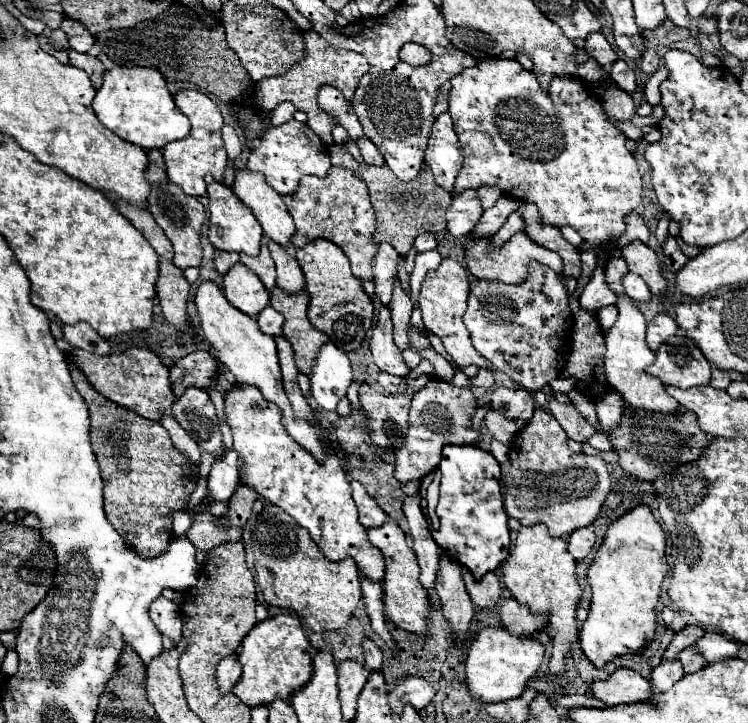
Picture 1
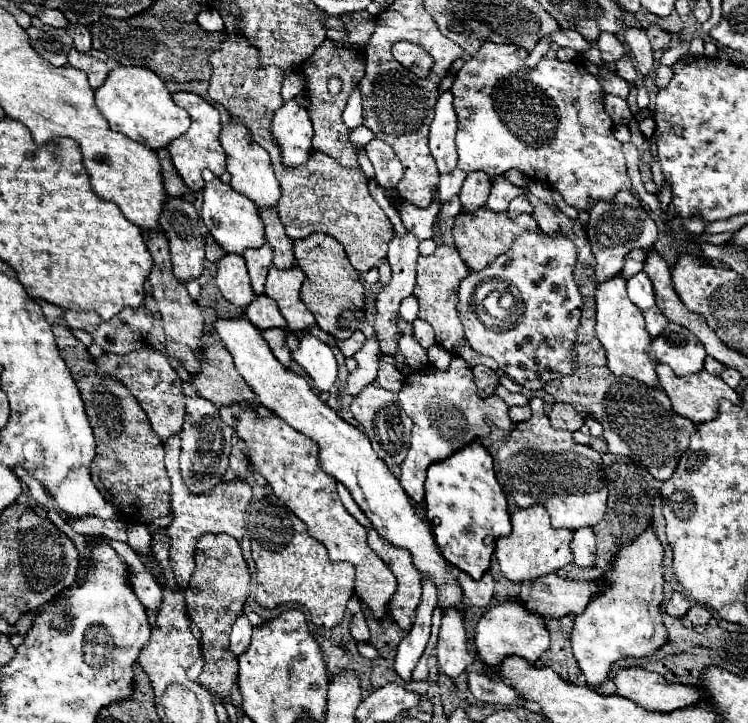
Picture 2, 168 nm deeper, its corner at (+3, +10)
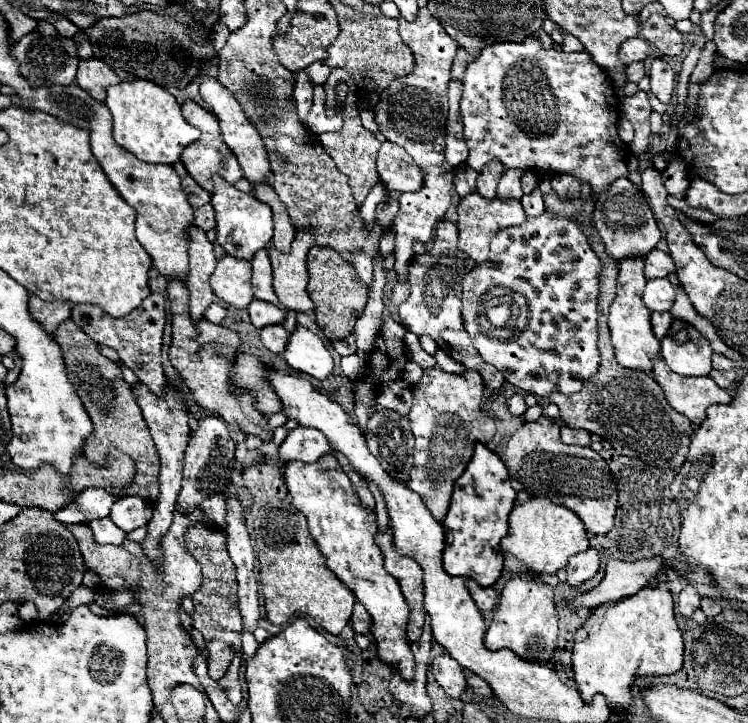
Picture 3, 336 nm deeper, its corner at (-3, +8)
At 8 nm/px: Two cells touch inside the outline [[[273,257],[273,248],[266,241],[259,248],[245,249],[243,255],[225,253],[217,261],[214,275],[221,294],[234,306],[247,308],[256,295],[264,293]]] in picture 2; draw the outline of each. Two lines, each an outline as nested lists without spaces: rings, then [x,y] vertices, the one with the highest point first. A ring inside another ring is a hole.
[[[265,241],[259,248],[245,249],[243,258],[256,295],[264,293],[265,281],[273,265],[273,248]]]
[[[225,253],[216,263],[214,279],[221,294],[238,308],[247,308],[256,294],[242,254]]]

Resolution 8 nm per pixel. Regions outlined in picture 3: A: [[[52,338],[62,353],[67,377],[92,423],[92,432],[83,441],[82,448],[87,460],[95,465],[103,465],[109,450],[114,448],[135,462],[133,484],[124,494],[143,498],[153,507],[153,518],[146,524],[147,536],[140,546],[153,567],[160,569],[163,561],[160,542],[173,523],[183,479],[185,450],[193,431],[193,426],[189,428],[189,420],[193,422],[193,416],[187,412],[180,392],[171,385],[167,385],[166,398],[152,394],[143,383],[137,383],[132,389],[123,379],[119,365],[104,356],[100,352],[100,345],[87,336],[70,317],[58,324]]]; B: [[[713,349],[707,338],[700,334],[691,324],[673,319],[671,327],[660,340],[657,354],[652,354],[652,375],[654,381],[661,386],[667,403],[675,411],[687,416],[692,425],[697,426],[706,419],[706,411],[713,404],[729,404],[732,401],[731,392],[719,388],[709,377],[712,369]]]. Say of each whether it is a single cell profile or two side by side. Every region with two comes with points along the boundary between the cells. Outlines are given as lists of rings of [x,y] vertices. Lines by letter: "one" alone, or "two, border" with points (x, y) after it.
A: two, border (133, 389), (136, 404), (148, 427), (149, 435), (159, 458), (158, 493), (153, 507)
B: two, border (658, 352), (666, 365), (677, 373), (687, 376), (707, 375)

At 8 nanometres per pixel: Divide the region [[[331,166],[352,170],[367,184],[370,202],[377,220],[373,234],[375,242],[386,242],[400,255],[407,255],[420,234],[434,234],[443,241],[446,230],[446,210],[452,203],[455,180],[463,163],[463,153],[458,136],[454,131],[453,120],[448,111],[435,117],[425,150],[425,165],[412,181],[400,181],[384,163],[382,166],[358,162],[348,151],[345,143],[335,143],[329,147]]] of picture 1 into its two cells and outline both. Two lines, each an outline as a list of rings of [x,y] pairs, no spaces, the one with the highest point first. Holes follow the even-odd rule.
[[[446,111],[435,117],[425,150],[425,165],[430,168],[437,186],[453,193],[462,163],[461,144],[450,113]]]
[[[335,143],[329,147],[328,153],[331,166],[344,167],[352,170],[367,184],[370,202],[377,220],[376,231],[373,234],[375,242],[386,242],[400,255],[407,255],[413,243],[420,234],[434,234],[443,241],[446,230],[446,210],[452,203],[453,193],[437,186],[430,168],[423,166],[420,175],[412,181],[400,181],[384,163],[382,166],[358,162],[348,151],[345,143]]]

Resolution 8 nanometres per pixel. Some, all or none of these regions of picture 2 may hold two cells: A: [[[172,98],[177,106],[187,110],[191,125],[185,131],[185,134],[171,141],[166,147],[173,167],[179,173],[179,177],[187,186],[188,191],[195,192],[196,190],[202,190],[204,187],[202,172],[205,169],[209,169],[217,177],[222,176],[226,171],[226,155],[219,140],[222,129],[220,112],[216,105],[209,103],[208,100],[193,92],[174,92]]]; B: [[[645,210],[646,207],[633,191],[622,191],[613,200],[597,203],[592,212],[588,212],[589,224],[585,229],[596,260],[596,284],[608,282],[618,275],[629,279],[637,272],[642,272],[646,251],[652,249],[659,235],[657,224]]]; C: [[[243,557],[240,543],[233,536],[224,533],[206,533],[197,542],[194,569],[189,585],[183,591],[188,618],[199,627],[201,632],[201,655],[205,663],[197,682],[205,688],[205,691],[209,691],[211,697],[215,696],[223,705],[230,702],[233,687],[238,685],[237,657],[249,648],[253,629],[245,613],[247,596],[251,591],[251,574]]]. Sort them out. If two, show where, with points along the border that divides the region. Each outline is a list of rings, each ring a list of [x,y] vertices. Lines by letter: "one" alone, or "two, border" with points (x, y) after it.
A: one
B: two, border (646, 250), (641, 248), (632, 249), (623, 259), (620, 274)
C: two, border (244, 612), (232, 624), (226, 646), (227, 650), (236, 657)

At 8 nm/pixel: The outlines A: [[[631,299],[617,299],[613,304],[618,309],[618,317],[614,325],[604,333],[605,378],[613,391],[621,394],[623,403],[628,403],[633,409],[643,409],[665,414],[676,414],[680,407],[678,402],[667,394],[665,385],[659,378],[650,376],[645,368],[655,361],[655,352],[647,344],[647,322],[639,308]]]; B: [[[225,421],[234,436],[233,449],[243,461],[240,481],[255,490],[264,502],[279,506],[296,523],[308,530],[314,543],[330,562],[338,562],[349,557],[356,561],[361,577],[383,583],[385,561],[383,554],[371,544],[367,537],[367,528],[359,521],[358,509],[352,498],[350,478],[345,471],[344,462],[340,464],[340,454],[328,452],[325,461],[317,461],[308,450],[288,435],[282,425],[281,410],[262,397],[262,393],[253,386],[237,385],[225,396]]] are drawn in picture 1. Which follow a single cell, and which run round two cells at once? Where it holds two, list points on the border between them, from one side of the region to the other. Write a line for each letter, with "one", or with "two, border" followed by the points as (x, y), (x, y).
A: one
B: one

